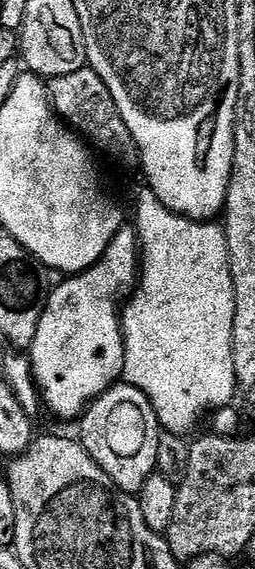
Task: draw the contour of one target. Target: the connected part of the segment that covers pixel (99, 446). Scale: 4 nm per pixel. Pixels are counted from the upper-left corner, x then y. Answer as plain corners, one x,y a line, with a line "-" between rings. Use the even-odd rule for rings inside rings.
119,381
94,400
80,416
82,448
112,477
112,481
129,495
137,496
144,481
156,471
156,445
160,424
150,399
131,383

